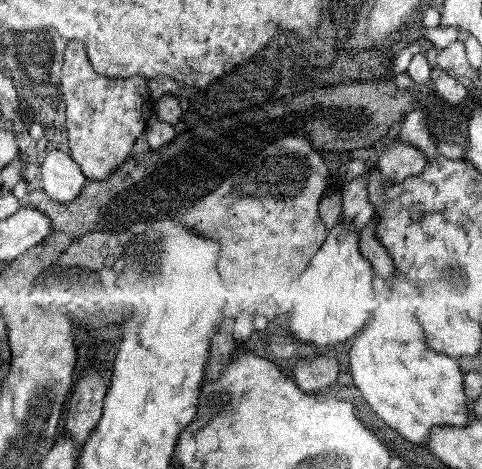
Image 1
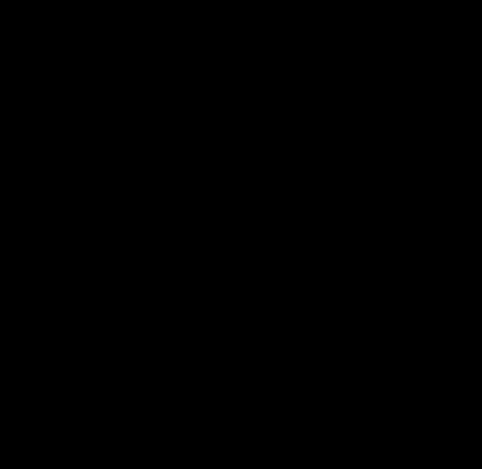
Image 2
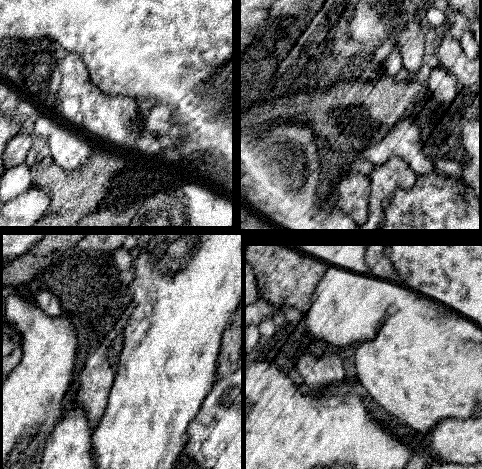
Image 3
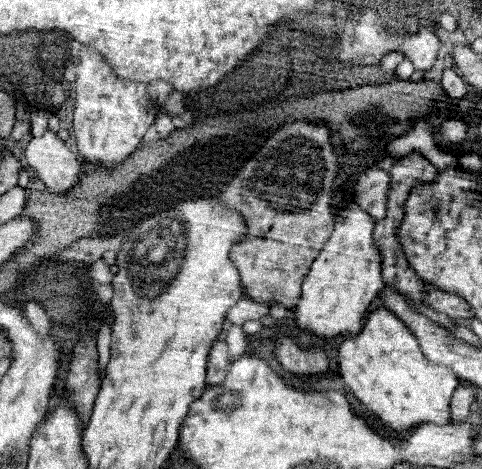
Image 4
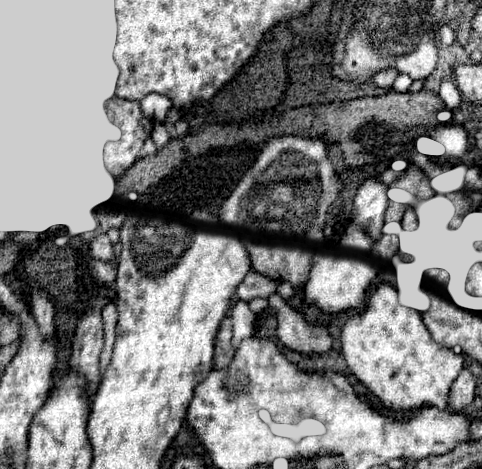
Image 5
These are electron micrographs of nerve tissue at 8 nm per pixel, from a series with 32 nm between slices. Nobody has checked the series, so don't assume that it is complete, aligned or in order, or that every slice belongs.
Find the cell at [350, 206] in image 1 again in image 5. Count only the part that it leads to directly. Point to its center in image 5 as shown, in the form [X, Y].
[369, 208]

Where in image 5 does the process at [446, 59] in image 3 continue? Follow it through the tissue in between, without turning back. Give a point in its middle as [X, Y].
[478, 82]

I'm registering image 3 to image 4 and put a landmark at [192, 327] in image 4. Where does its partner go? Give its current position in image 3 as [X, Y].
[208, 314]

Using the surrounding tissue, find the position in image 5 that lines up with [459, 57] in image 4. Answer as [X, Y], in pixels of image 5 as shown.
[456, 69]

